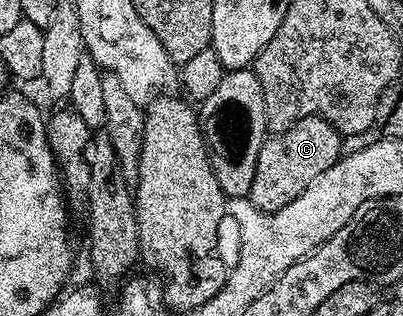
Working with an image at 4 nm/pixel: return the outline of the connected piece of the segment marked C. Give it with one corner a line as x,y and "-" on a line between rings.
320,116
302,117
288,131
267,136
256,159
256,175
252,179
249,201
265,213
274,213
296,199
328,167
338,162
344,153
344,137
332,123

